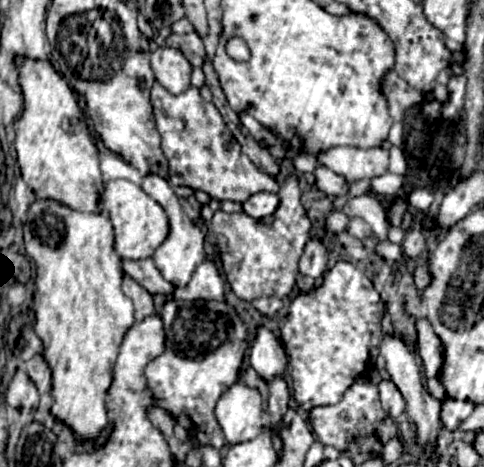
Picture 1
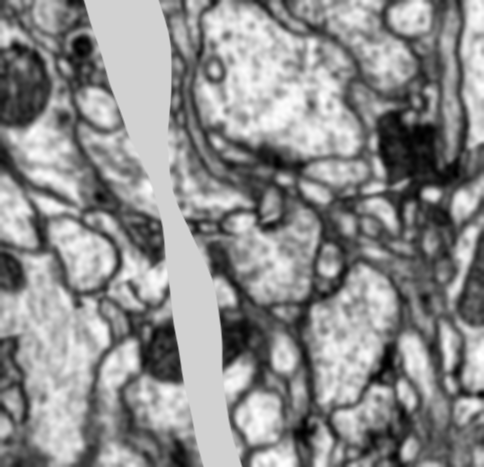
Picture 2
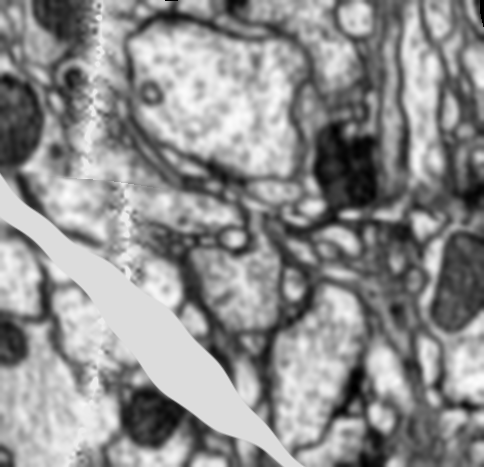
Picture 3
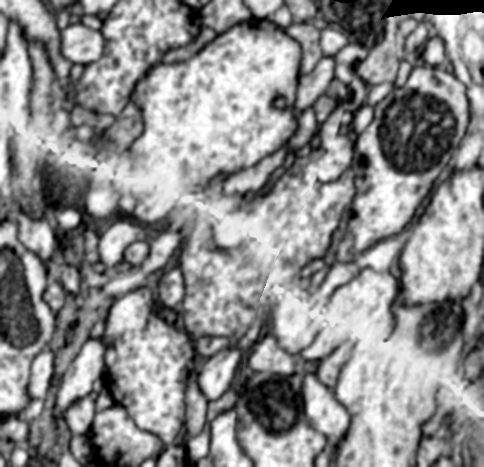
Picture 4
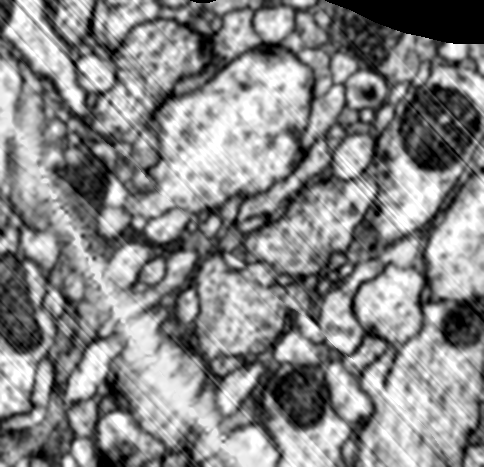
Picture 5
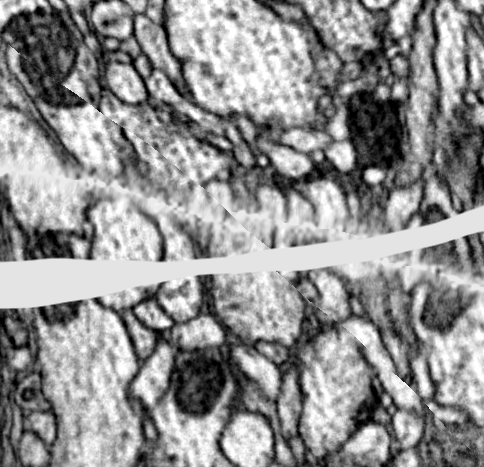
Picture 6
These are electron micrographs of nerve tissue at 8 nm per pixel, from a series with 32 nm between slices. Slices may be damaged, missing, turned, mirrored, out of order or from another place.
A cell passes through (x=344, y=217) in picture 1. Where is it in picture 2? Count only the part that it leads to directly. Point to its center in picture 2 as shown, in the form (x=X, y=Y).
(x=348, y=223)

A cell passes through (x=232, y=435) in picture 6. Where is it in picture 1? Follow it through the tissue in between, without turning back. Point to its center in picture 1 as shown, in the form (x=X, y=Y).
(x=240, y=412)

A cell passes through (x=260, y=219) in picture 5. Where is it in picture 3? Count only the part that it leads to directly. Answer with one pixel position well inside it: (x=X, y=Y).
(x=214, y=186)

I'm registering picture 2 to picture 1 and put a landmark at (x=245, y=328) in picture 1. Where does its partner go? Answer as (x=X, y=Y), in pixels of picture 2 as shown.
(x=263, y=334)

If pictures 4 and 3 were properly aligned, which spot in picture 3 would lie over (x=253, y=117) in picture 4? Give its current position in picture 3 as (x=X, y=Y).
(x=178, y=109)

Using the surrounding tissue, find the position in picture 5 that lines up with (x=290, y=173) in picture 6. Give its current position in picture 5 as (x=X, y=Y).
(x=165, y=237)

